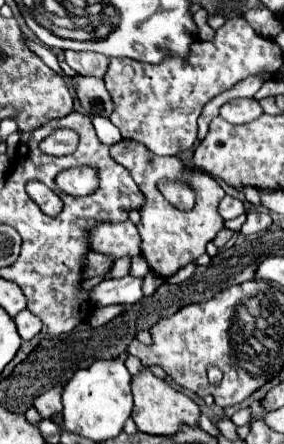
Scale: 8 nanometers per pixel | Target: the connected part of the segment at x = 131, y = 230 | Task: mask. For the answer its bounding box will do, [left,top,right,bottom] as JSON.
[89,220,141,260]

